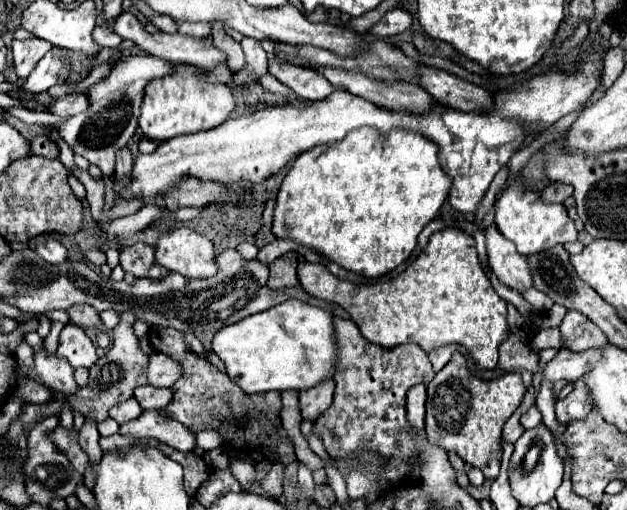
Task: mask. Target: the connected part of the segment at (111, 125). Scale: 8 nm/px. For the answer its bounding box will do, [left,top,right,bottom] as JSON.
[49,55,173,177]

